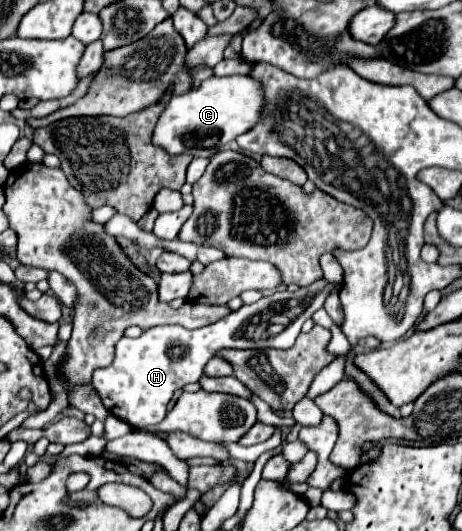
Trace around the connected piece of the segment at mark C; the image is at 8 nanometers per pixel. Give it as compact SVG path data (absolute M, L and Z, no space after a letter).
M248 75L208 77L188 93L172 95L166 103L154 135L154 147L164 149L168 155L188 153L192 157L212 157L222 145L234 141L238 135L254 127L262 109L262 85Z

